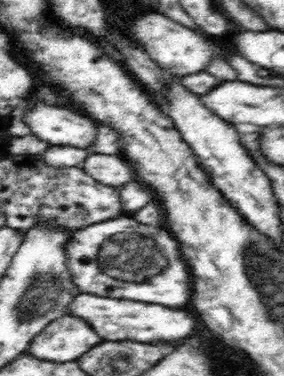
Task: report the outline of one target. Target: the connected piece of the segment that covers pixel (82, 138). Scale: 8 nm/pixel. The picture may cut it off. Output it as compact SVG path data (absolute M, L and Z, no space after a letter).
M46 104L28 110L24 122L30 126L36 138L52 146L76 146L76 148L90 146L98 128L94 120L82 114Z

